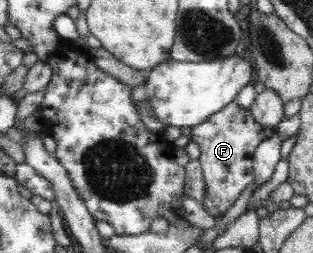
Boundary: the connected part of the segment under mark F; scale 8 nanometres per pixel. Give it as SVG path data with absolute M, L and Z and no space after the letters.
M230 102L219 112L212 114L208 121L191 127L189 132L190 141L197 144L201 152L198 160L205 185L202 208L217 220L233 205L237 196L253 182L255 172L251 172L251 156L265 136L259 123L251 118L249 109L241 108L235 102Z

